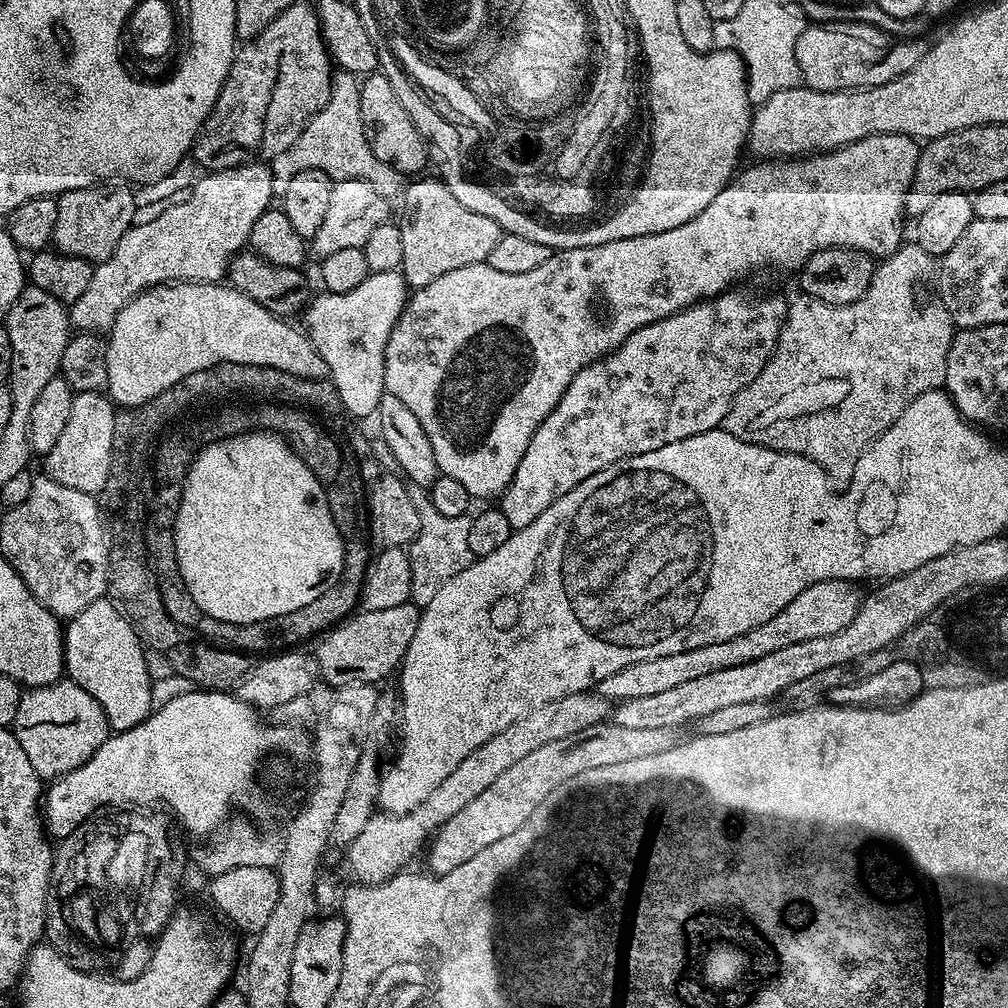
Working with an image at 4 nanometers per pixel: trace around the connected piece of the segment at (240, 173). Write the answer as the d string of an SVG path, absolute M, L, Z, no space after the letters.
M253 162L240 164L236 168L224 168L221 172L209 171L192 188L192 193L185 198L184 204L172 204L164 208L153 220L141 219L122 234L122 242L110 258L92 269L90 286L86 286L86 294L78 298L70 306L70 323L73 329L81 332L107 333L116 315L134 299L139 292L154 288L158 284L169 282L187 282L189 284L211 284L225 279L228 263L232 257L247 245L250 230L254 230L254 222L273 203L272 169L267 163Z

